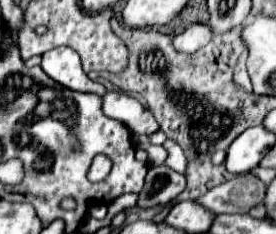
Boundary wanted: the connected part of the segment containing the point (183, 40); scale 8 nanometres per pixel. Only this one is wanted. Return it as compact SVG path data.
M195 23L195 25L187 27L181 35L177 35L177 37L173 39L173 43L175 43L177 51L181 51L181 53L193 53L193 51L197 51L199 47L207 45L207 43L211 41L211 35L213 35L213 33L211 33L209 25L205 25L205 23Z

